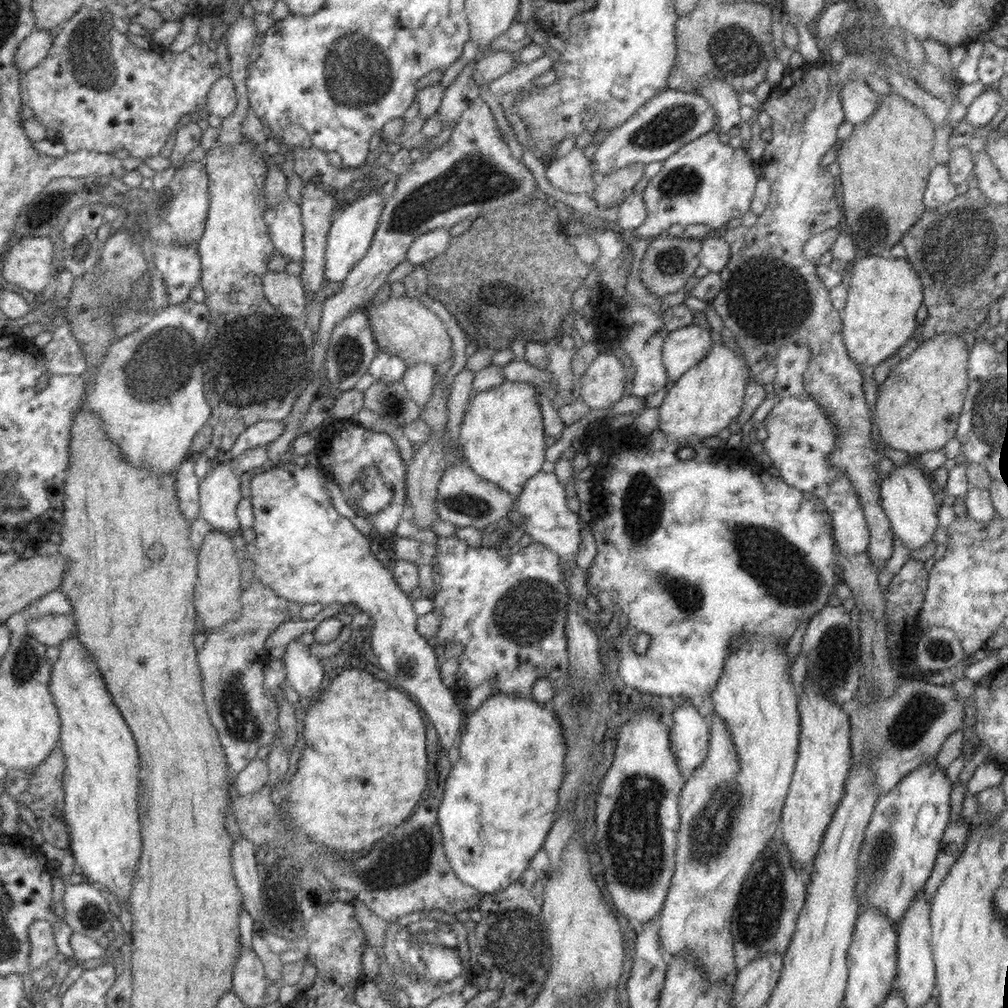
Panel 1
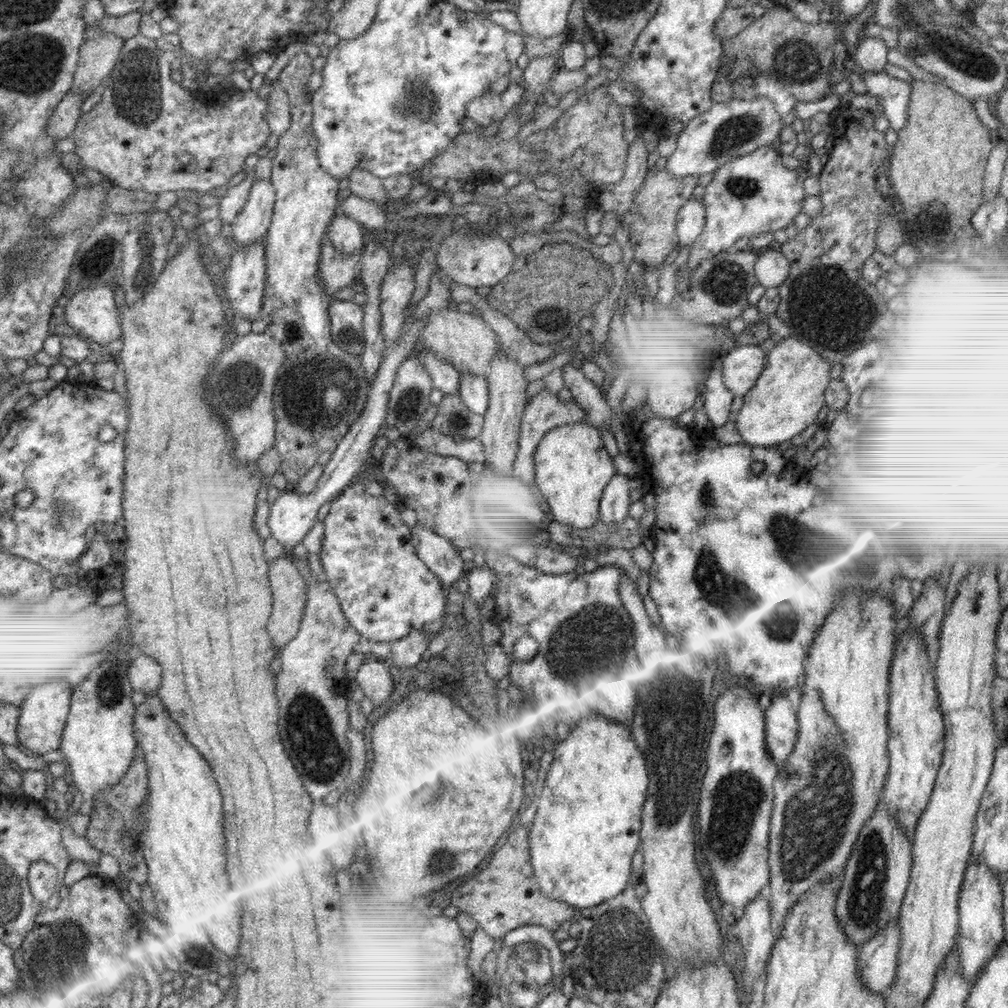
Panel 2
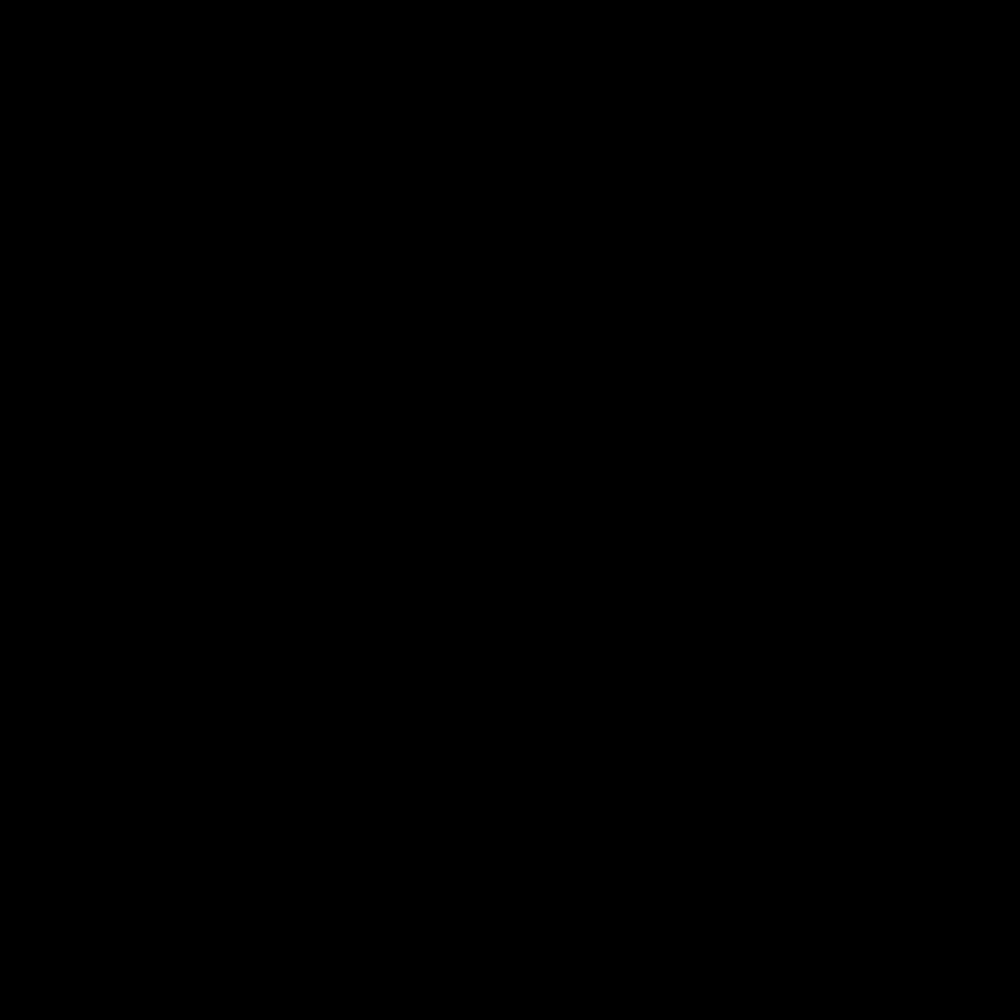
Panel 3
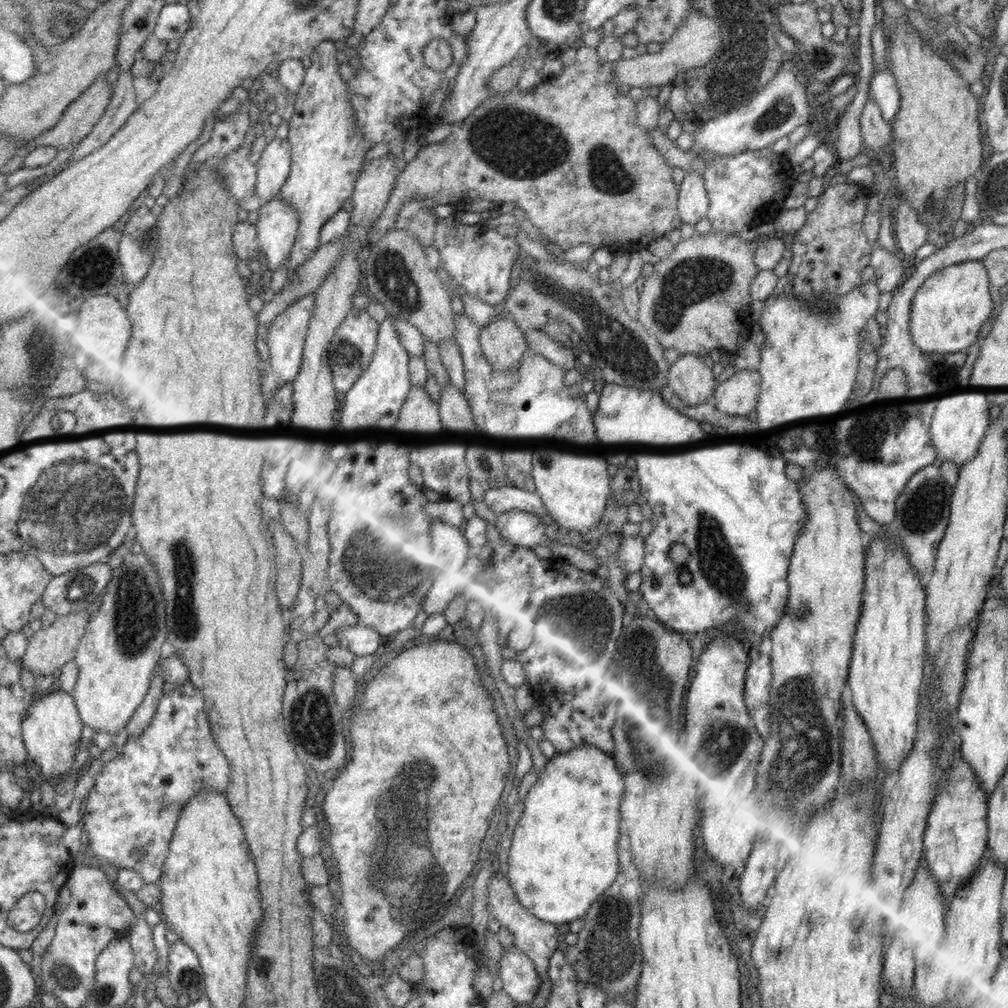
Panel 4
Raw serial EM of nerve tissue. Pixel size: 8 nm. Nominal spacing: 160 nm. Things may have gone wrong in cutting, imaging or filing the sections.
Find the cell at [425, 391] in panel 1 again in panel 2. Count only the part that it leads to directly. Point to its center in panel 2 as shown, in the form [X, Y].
[473, 391]

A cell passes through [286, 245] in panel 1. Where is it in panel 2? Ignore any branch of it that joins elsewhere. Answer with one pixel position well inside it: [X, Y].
[348, 236]

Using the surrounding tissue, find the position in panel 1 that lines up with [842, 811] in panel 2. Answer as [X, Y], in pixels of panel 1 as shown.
[743, 805]

